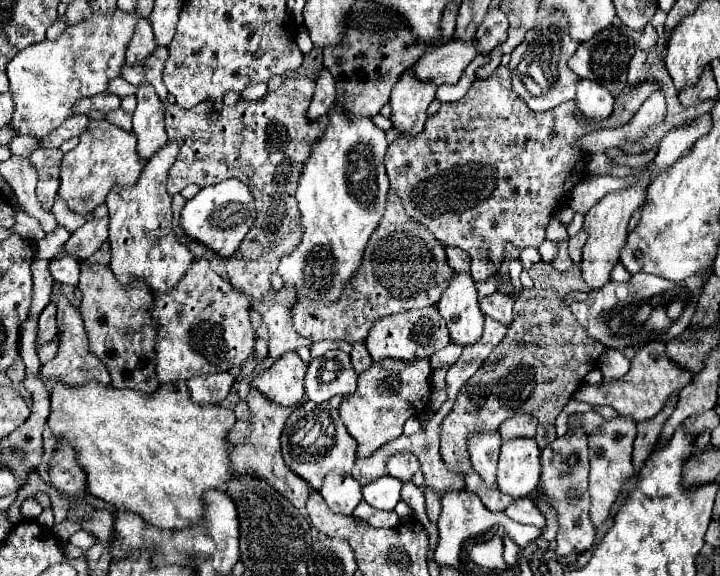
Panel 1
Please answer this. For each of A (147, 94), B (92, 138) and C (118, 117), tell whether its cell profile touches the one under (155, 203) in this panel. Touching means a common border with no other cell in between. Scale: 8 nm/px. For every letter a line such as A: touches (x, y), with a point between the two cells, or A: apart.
A: touches (156, 151)
B: touches (126, 186)
C: apart

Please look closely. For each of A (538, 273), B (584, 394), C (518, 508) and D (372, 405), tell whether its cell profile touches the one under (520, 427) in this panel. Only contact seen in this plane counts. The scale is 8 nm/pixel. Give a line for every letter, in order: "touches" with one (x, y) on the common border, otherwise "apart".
A: touches (523, 413)
B: apart
C: apart
D: apart

